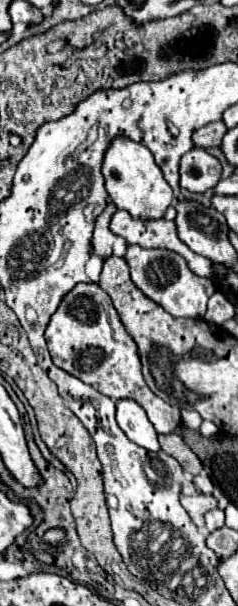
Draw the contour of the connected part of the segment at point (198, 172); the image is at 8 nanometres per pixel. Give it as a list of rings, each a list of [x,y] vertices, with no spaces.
[[[191,148],[181,158],[181,188],[189,192],[213,190],[221,180],[221,162],[203,148]]]

